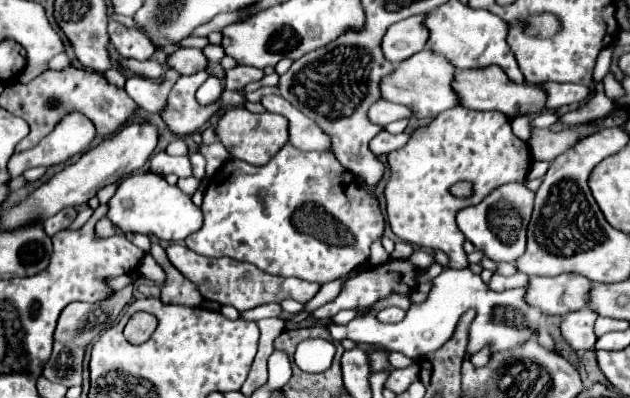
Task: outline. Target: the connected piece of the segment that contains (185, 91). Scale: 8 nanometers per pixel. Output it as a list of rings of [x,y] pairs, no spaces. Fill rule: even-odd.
[[[202,70],[192,75],[180,75],[178,81],[174,83],[168,95],[168,103],[160,113],[160,117],[164,119],[164,123],[172,133],[180,137],[190,135],[198,131],[220,107],[224,105],[236,107],[244,103],[244,95],[240,91],[224,91],[218,101],[210,105],[200,105],[196,101],[196,91],[208,76],[207,71]]]

